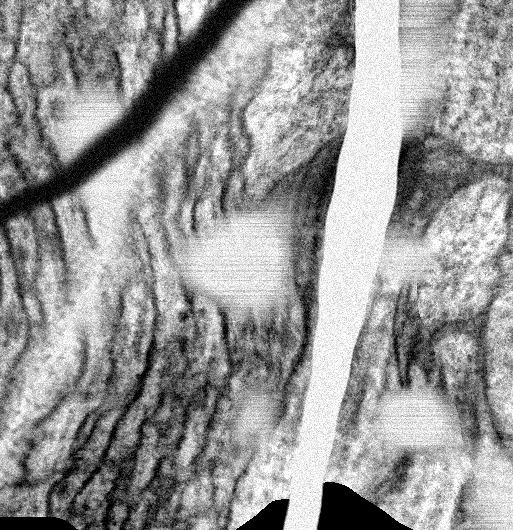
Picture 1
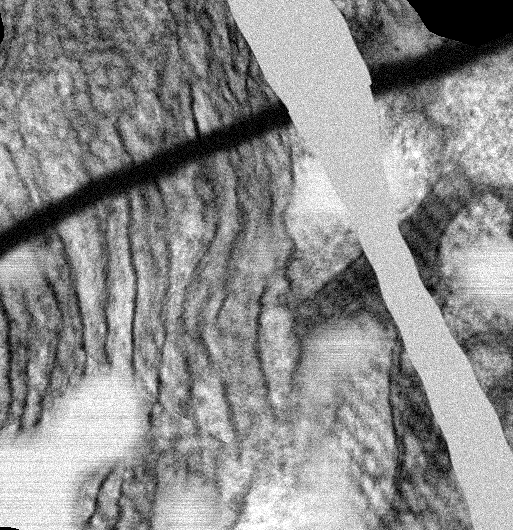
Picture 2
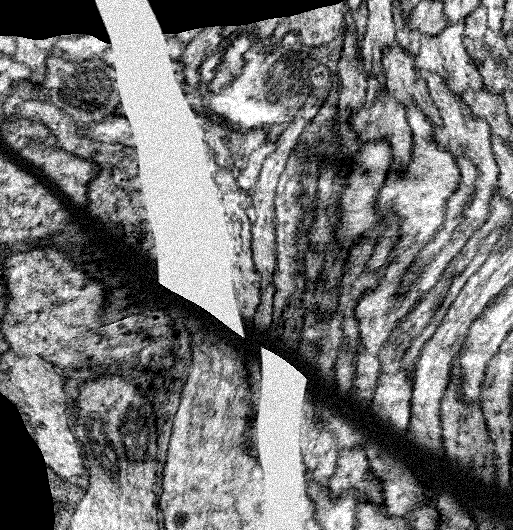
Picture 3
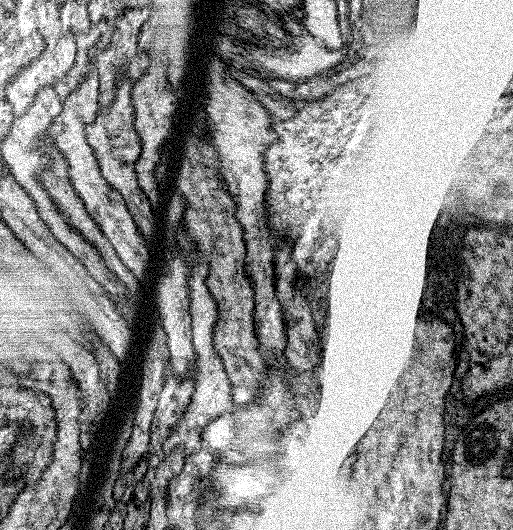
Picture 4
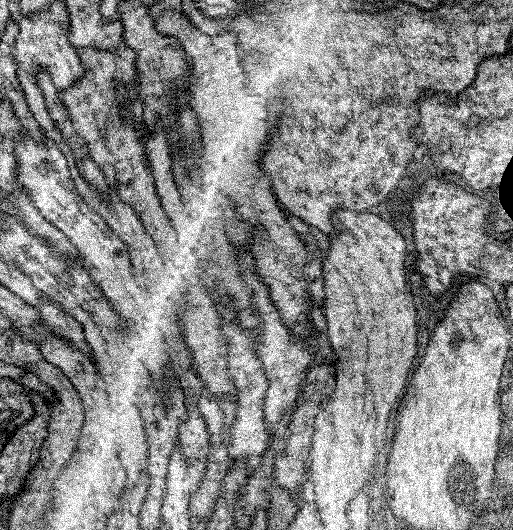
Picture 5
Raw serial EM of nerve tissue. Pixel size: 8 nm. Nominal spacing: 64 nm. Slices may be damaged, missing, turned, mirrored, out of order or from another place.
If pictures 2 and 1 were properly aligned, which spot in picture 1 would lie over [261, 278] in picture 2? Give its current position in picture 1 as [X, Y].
[219, 181]

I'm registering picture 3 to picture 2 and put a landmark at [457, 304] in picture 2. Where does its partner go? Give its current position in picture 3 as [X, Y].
[150, 325]

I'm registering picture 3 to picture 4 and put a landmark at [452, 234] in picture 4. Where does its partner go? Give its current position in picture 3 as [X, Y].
[77, 244]

